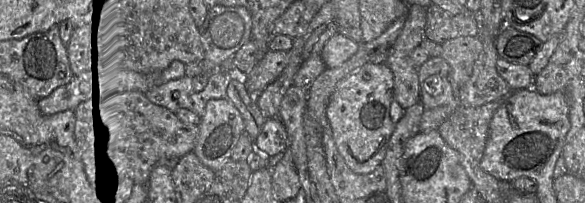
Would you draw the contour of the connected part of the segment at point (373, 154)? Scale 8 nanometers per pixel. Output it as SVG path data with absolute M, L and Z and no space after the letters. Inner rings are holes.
M366 63L342 78L330 96L326 117L338 152L347 166L357 174L369 174L381 165L390 137L395 129L390 108L394 78L386 64Z

